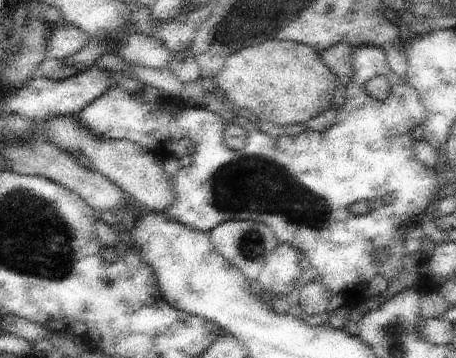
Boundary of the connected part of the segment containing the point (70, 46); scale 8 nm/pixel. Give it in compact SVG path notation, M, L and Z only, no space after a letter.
M65 22L49 33L48 56L54 59L66 59L78 53L90 41L90 35L75 25Z

